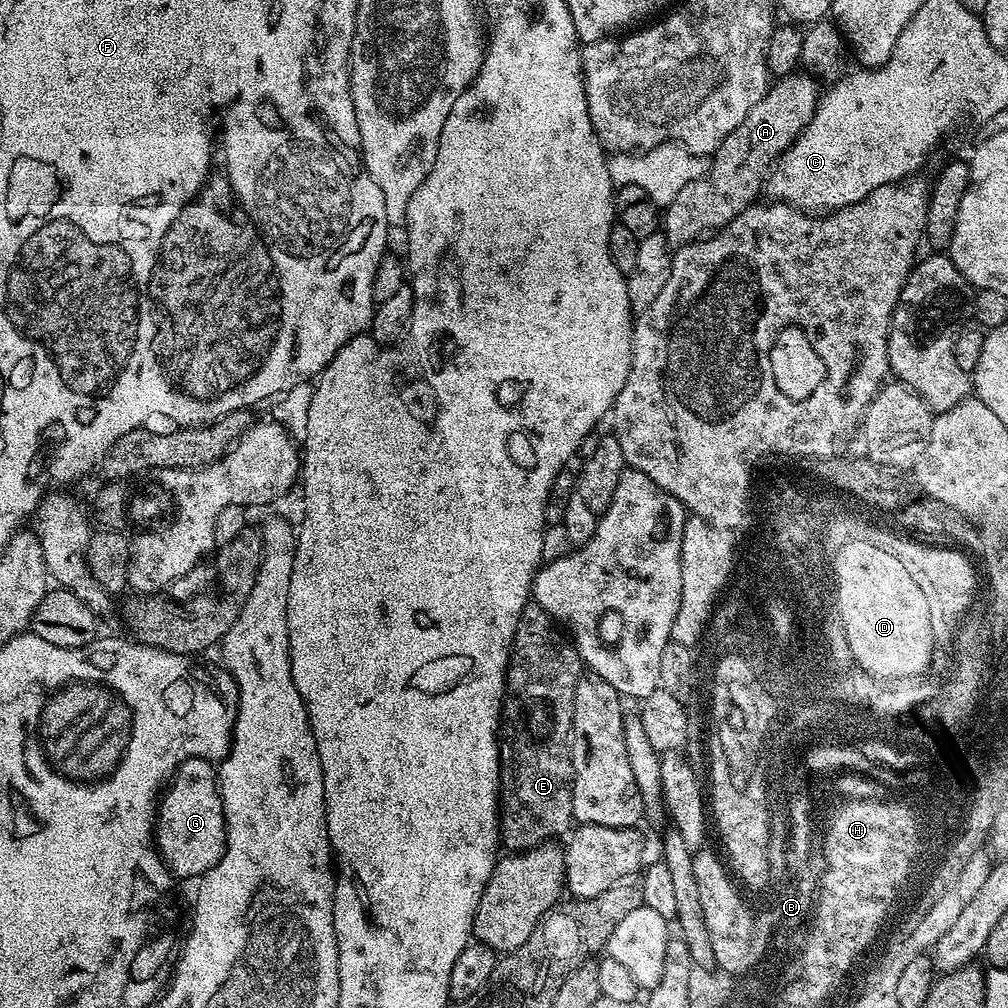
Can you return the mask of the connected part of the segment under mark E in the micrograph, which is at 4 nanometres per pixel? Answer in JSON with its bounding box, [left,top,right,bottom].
[500,602,582,852]

